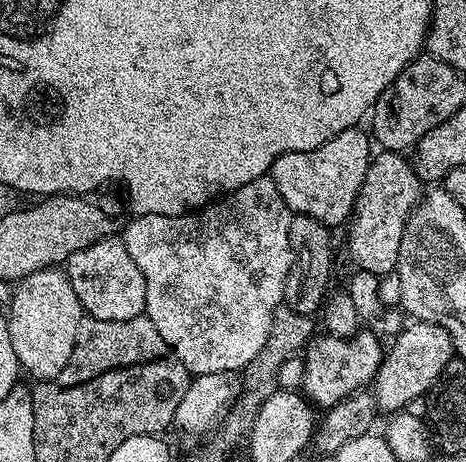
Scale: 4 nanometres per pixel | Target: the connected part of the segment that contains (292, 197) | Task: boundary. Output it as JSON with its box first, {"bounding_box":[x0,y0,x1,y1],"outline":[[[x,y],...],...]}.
{"bounding_box":[269,128,372,228],"outline":[[[362,128],[345,130],[328,140],[328,144],[320,144],[320,148],[280,156],[271,166],[269,177],[274,179],[276,188],[280,188],[280,196],[284,196],[284,204],[288,204],[294,214],[307,214],[312,220],[337,228],[354,213],[360,184],[364,184],[364,176],[370,167],[370,146],[372,138],[367,131],[365,134]]]}

